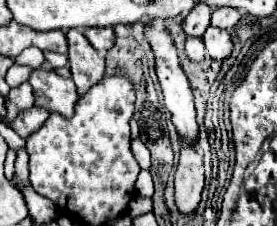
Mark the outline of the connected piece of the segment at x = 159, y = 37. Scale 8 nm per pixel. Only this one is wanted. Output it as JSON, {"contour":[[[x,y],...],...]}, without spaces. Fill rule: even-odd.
{"contour":[[[149,25],[145,27],[145,35],[153,47],[153,53],[155,53],[155,59],[157,59],[157,77],[159,77],[159,83],[161,83],[161,91],[163,91],[163,97],[165,97],[165,105],[171,113],[171,121],[181,137],[181,143],[185,145],[197,145],[197,139],[199,139],[199,125],[195,121],[195,107],[193,107],[193,93],[191,93],[191,87],[189,87],[189,81],[179,65],[179,57],[177,57],[177,51],[173,47],[173,41],[169,37],[169,33],[165,31],[153,31]]]}

